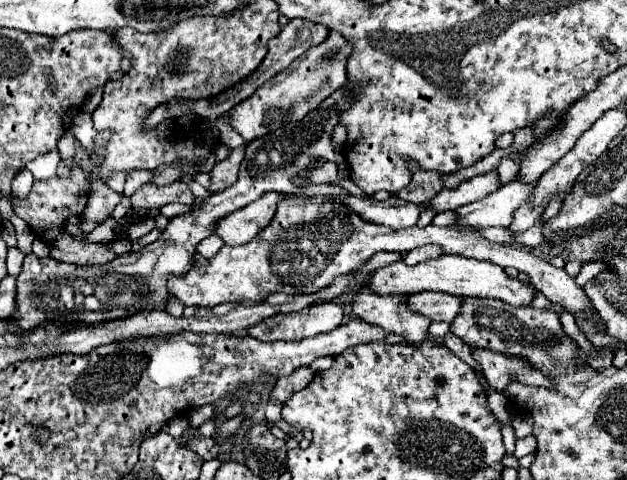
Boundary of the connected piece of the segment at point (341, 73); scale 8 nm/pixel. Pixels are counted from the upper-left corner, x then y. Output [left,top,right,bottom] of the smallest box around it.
[228,29,350,141]

